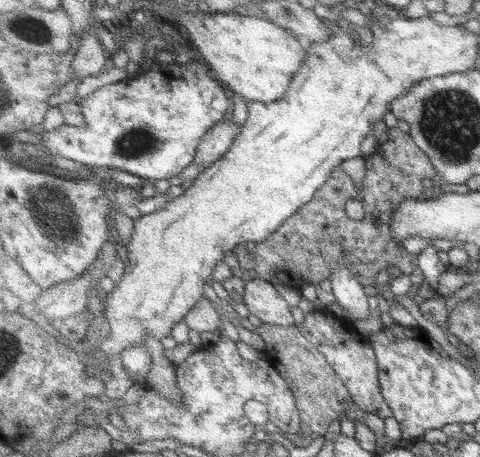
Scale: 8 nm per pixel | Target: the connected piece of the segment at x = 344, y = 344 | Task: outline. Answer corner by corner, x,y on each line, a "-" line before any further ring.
311,311
304,316
304,322
297,325
297,328
309,342
319,349
326,360
336,370
348,391
352,393
355,400
355,407
359,407
364,412
370,412
377,417
393,417
392,408
385,400
380,383
380,365
377,364
377,356
372,344
368,341
362,327
351,325
342,317
336,317
330,312

